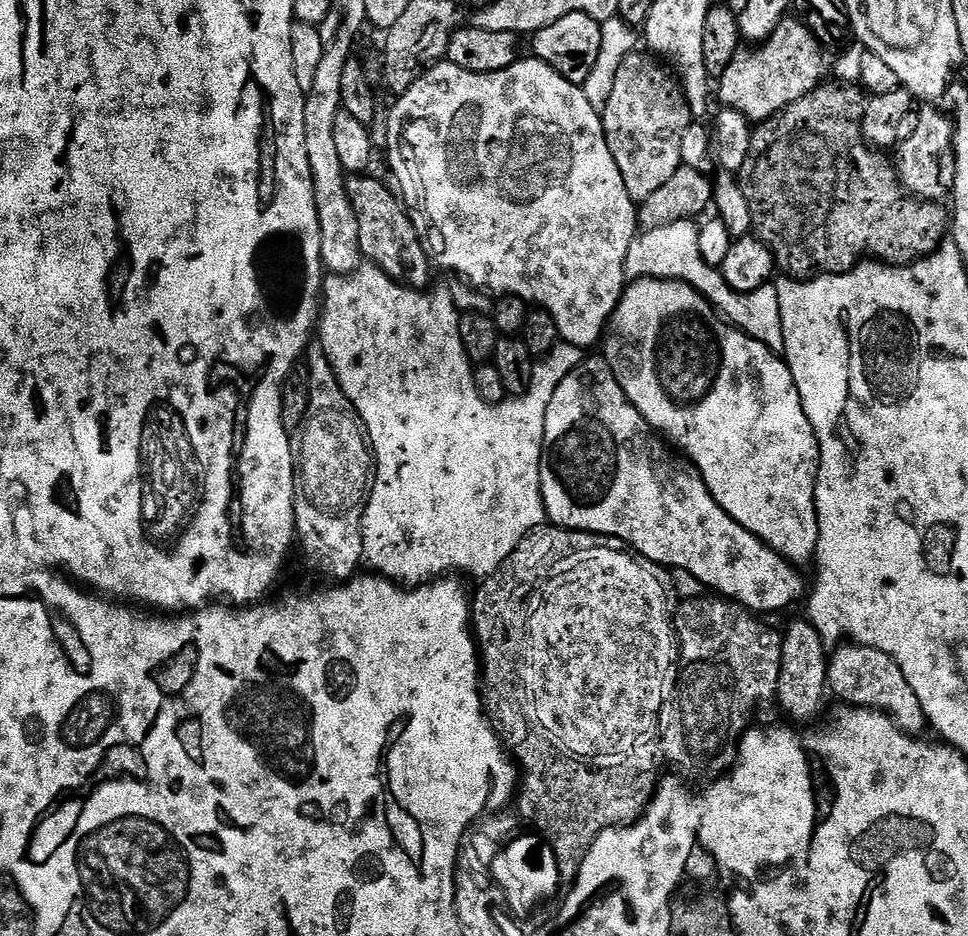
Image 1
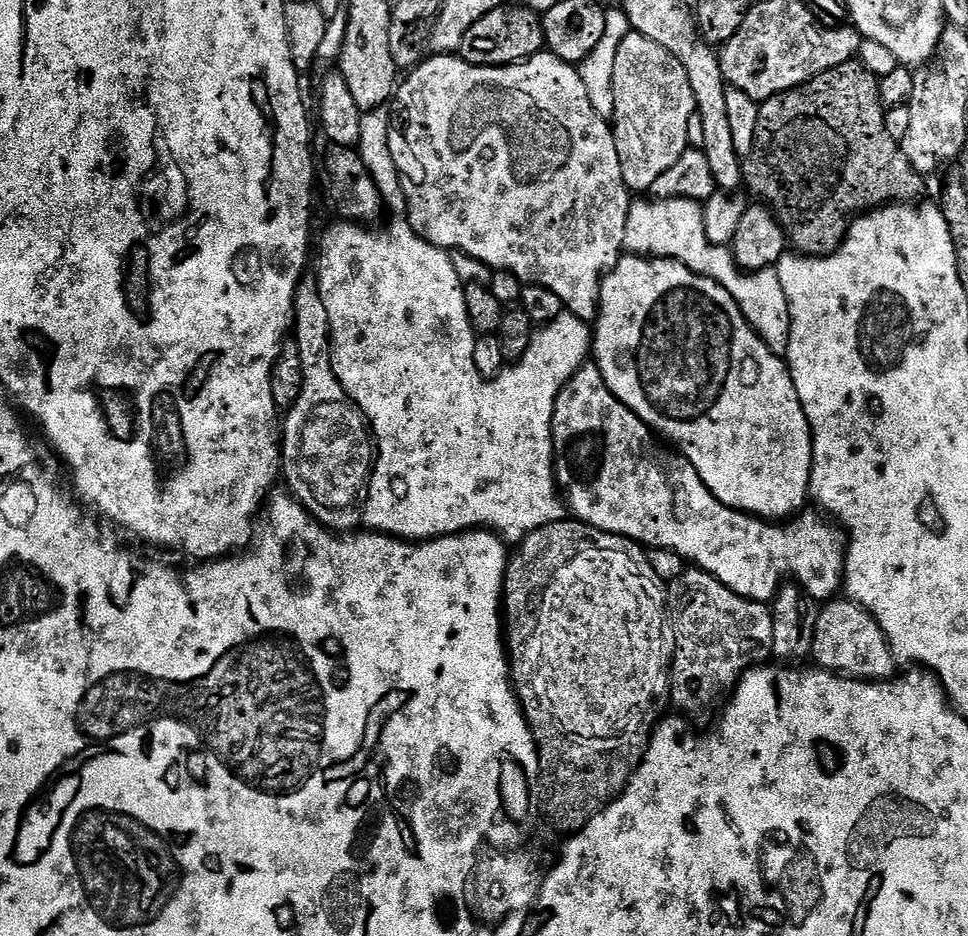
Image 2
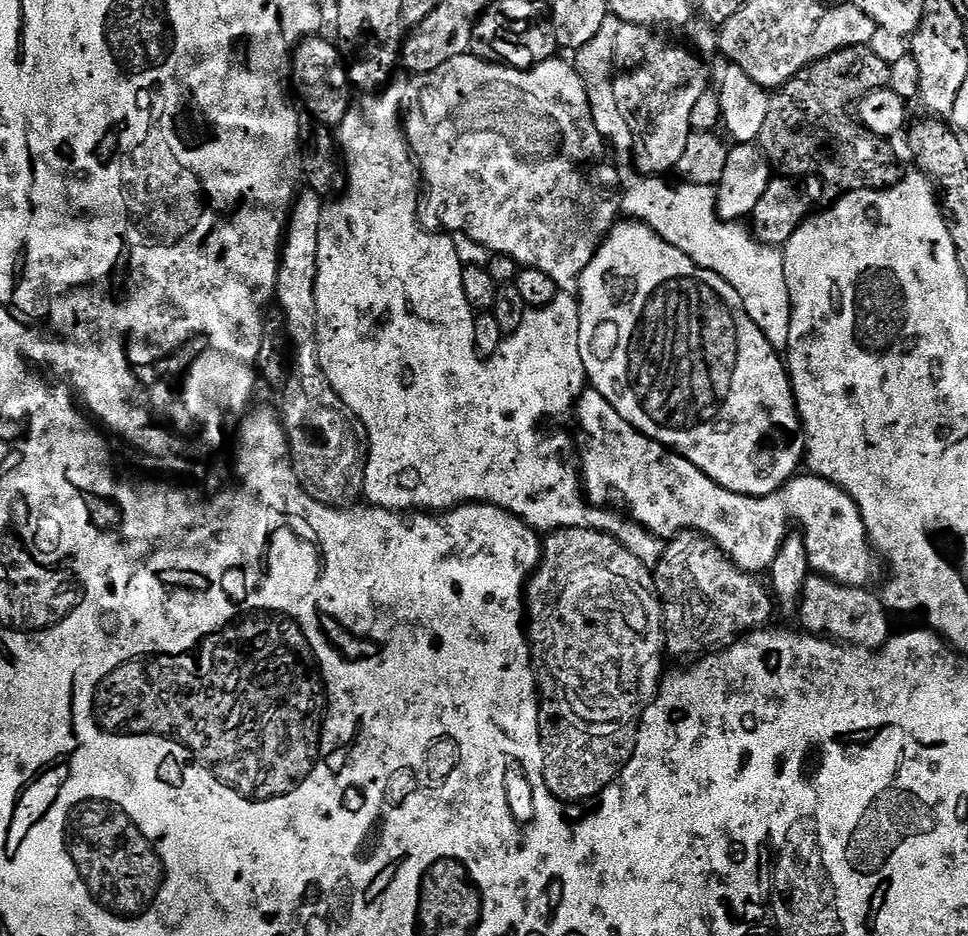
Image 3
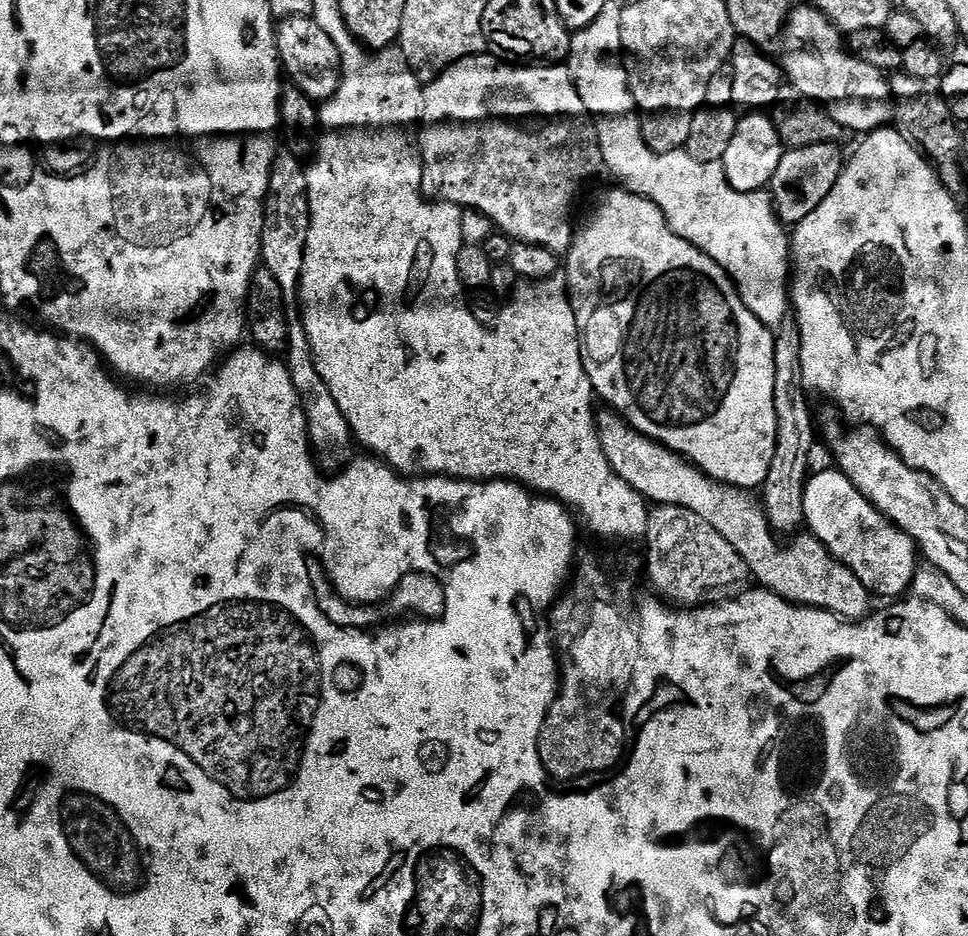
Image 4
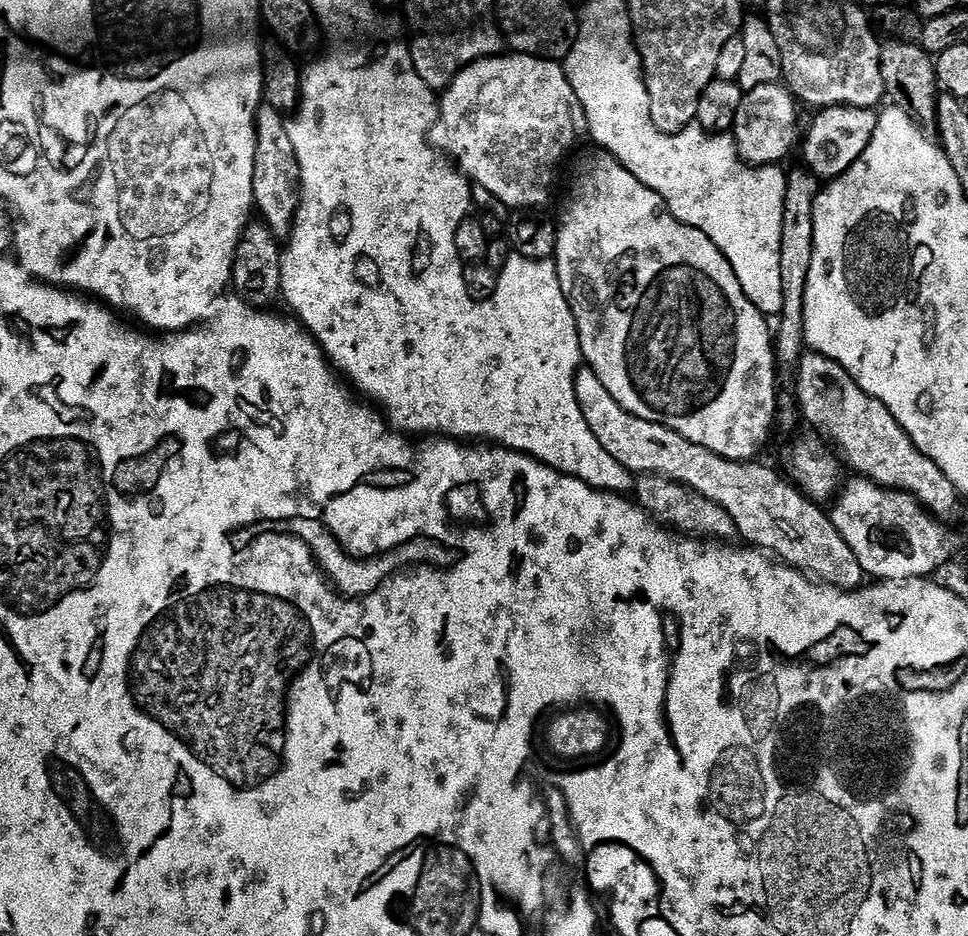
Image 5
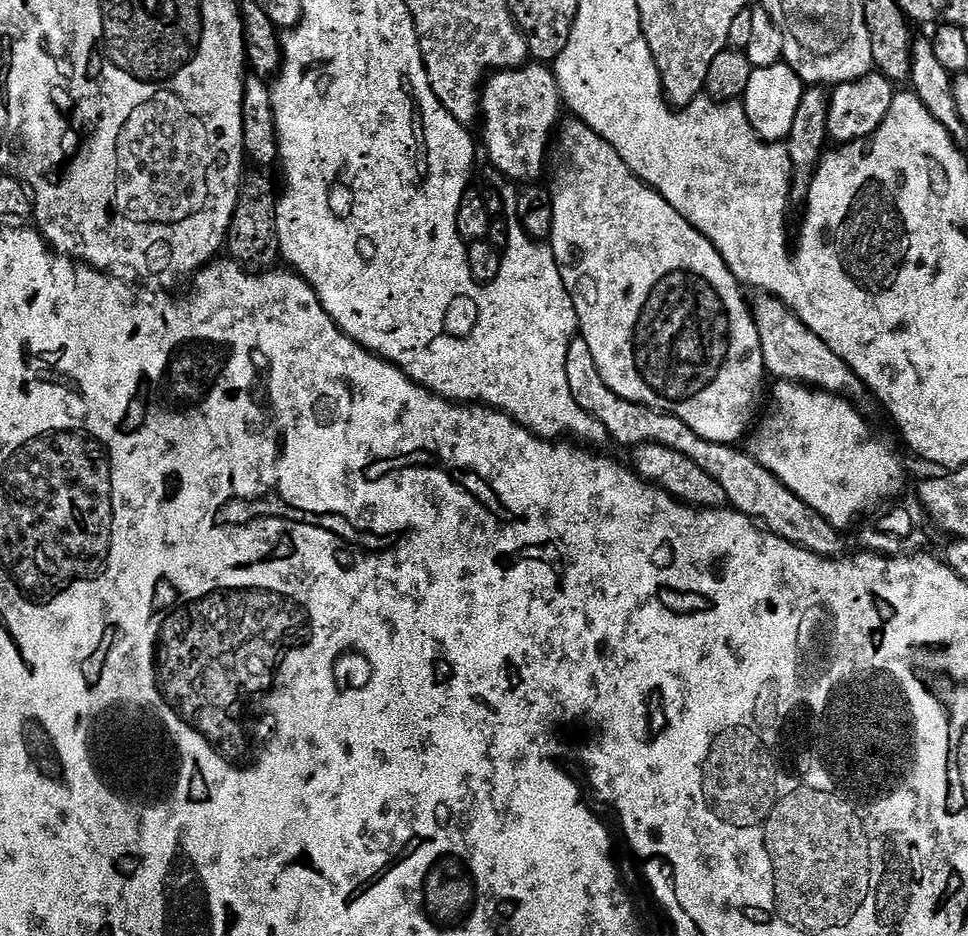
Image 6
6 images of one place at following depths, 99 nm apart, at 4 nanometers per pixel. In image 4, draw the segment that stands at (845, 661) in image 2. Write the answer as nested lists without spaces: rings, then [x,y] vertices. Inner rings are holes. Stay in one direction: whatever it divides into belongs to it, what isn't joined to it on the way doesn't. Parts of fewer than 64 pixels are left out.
[[[604,410],[597,415],[596,433],[602,442],[602,450],[606,450],[610,466],[614,466],[622,482],[630,482],[630,486],[653,505],[677,504],[679,508],[694,510],[694,514],[706,518],[706,522],[710,522],[710,526],[714,526],[714,530],[718,530],[718,534],[722,534],[726,542],[742,554],[754,580],[756,576],[757,585],[805,608],[833,612],[841,620],[859,622],[873,611],[874,600],[866,586],[858,580],[850,566],[836,558],[816,536],[800,534],[793,539],[797,540],[792,548],[780,548],[776,541],[777,533],[769,524],[761,501],[752,497],[755,495],[713,480],[679,452],[673,452],[657,440],[641,434],[615,410]]]

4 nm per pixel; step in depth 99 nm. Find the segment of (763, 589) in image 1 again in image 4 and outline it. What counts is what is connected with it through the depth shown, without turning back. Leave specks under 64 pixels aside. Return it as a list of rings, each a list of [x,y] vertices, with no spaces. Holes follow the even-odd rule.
[[[838,470],[813,471],[804,488],[804,518],[811,535],[824,543],[836,558],[850,566],[875,597],[896,600],[905,595],[919,571],[920,554],[913,541],[893,524]]]

